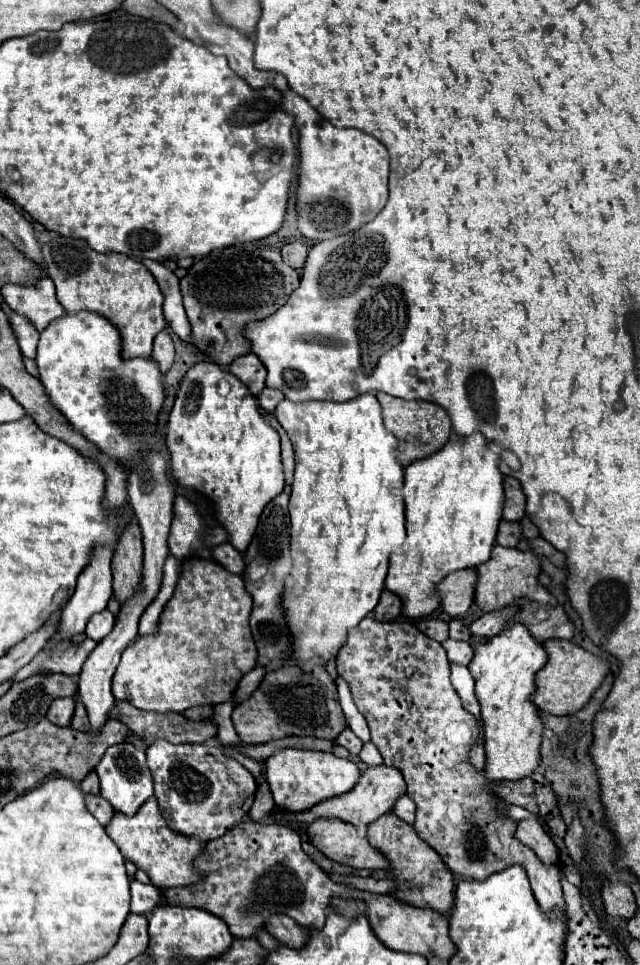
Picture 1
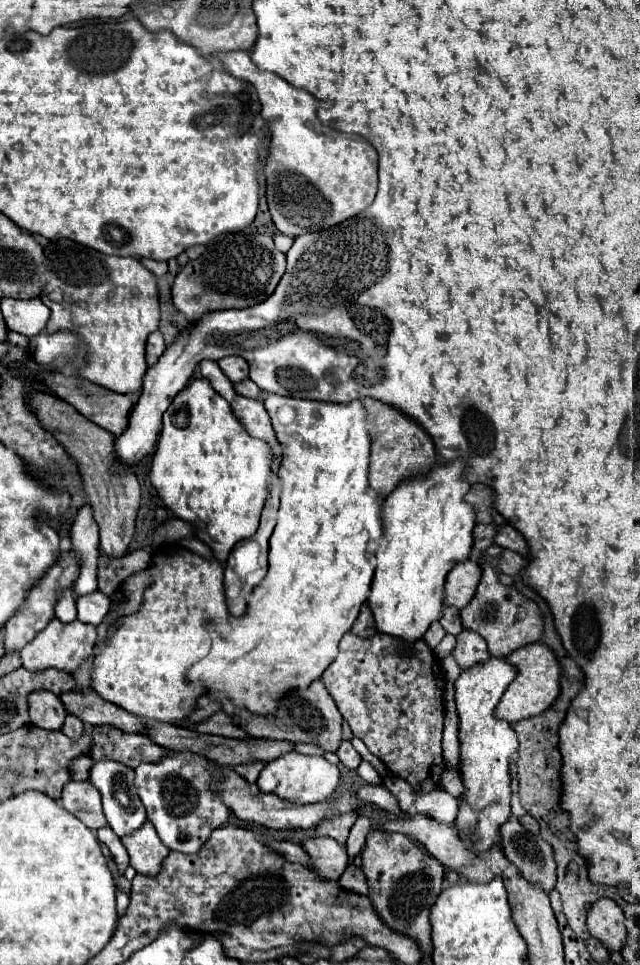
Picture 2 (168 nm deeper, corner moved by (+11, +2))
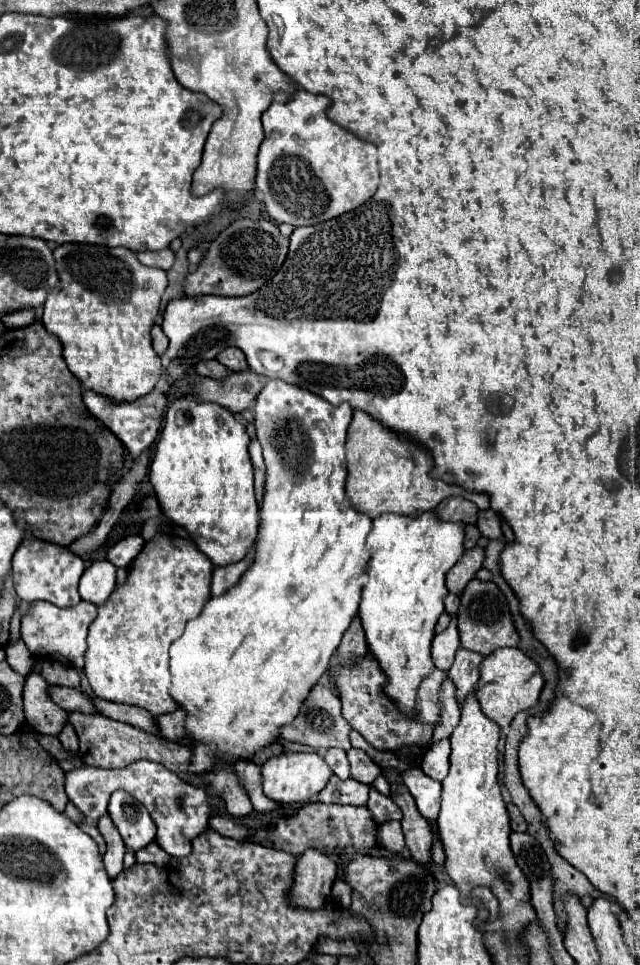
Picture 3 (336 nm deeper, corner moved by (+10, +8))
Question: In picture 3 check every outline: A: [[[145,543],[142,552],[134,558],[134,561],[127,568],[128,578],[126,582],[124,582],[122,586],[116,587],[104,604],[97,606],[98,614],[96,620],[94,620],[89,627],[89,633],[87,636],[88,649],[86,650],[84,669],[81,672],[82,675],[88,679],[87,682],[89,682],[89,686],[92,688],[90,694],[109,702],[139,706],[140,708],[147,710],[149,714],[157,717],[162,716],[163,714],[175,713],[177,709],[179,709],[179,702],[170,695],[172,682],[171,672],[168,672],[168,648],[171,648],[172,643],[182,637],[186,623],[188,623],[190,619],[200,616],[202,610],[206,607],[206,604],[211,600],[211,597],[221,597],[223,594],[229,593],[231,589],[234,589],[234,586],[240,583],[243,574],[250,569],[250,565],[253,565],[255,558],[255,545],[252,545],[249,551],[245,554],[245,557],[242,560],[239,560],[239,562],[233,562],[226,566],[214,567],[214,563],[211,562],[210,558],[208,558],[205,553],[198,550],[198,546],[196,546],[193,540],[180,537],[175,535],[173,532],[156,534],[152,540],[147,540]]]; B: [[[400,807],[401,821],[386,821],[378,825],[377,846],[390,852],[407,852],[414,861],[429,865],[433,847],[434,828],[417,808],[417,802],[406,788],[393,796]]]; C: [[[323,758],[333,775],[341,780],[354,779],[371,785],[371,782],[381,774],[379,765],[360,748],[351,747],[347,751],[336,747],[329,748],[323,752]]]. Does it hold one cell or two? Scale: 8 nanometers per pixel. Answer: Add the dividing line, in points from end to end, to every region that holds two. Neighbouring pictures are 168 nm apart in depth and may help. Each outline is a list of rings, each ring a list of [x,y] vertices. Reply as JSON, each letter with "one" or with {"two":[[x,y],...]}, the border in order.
{"A":{"two":[[214,567],[211,575],[211,596]]},"B":{"two":[[401,821],[400,826],[406,851]]},"C":{"two":[[347,751],[346,756],[352,778]]}}

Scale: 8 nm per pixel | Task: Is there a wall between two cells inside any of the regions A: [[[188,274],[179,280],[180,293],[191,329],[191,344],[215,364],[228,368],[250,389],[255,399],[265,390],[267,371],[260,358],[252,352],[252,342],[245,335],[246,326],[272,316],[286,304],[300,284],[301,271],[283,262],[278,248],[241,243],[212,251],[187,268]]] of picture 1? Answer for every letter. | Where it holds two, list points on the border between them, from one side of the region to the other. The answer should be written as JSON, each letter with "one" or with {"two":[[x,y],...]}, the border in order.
{"A":{"two":[[251,351],[240,355],[227,367]]}}

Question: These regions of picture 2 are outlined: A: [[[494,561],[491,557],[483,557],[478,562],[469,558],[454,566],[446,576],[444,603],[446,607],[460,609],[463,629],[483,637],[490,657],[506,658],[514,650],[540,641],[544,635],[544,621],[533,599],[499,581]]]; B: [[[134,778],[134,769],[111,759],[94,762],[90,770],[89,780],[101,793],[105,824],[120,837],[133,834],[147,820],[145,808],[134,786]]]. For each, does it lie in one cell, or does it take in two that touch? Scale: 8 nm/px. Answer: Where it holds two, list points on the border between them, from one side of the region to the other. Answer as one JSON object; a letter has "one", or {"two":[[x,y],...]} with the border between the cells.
{"A":{"two":[[480,561],[481,574],[477,589],[469,601],[460,609]]},"B":"one"}

